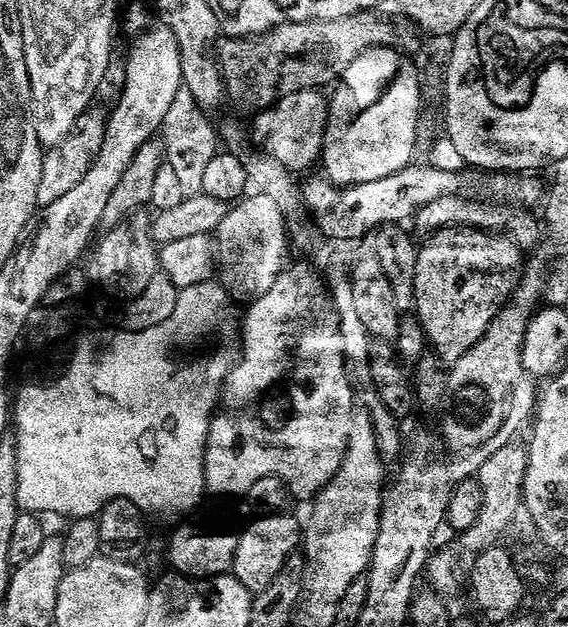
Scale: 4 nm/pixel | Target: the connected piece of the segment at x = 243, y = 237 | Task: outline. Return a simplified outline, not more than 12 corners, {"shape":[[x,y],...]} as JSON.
{"shape":[[260,191],[213,233],[218,283],[242,302],[289,264],[287,227]]}

